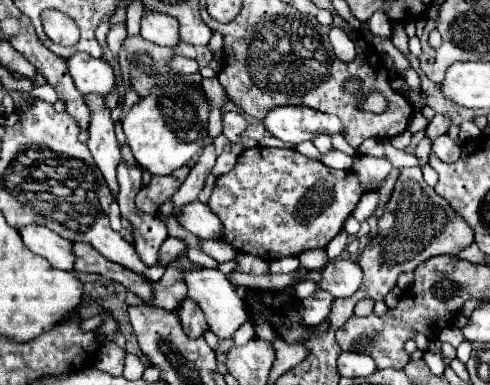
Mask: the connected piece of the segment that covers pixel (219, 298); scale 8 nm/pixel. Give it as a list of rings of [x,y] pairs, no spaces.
[[[201,269],[185,275],[189,297],[203,309],[209,327],[217,337],[229,339],[235,329],[247,321],[247,309],[237,299],[233,285],[219,269]]]

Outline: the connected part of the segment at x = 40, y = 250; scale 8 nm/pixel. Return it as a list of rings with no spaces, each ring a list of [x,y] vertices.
[[[25,225],[25,229],[19,229],[19,235],[27,249],[31,249],[35,255],[45,257],[55,269],[73,269],[75,255],[71,251],[71,241],[59,237],[57,233],[41,225]]]

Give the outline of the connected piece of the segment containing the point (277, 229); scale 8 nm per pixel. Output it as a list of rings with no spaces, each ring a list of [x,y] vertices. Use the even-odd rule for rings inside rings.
[[[253,147],[239,155],[235,167],[229,173],[217,177],[209,207],[223,221],[223,239],[227,243],[231,243],[241,253],[251,253],[265,261],[273,261],[285,255],[299,255],[305,249],[325,247],[341,231],[347,215],[353,213],[363,193],[367,193],[367,187],[359,181],[353,169],[331,169],[321,161],[307,159],[295,149]]]

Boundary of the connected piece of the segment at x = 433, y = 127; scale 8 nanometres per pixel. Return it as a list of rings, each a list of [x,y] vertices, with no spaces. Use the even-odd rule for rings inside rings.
[[[435,115],[429,123],[429,127],[425,129],[425,133],[427,133],[427,137],[435,139],[437,135],[445,135],[449,127],[451,127],[451,117],[449,115]]]

